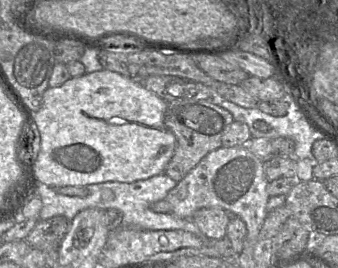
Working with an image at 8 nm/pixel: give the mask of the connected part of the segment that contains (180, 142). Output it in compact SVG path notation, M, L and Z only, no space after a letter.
M206 100L167 103L165 124L176 137L176 148L164 172L173 180L179 182L204 156L222 147L222 135L234 121L234 117L221 105Z

